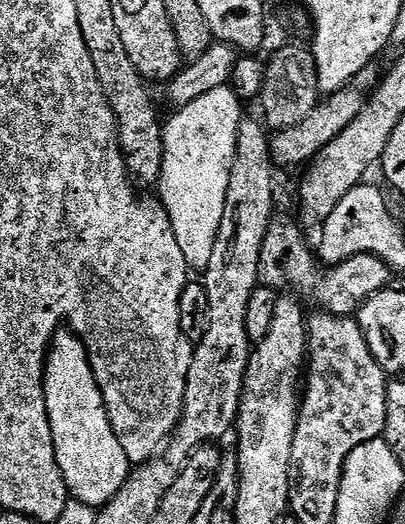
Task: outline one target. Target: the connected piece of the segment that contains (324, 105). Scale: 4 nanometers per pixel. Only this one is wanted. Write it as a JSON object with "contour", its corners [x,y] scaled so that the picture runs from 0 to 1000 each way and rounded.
{"contour":[[[919,124],[891,132],[891,139],[881,139],[867,164],[847,166],[815,185],[790,193],[773,208],[773,216],[763,223],[753,223],[753,231],[701,250],[677,252],[667,260],[669,302],[677,317],[689,323],[738,317],[746,321],[775,307],[793,292],[793,284],[802,284],[802,277],[812,277],[812,269],[822,269],[842,252],[862,246],[862,239],[872,239],[872,231],[881,231],[881,216],[891,216],[891,208],[906,198],[911,176],[941,151],[941,135],[933,135],[931,130],[933,126]]]}

